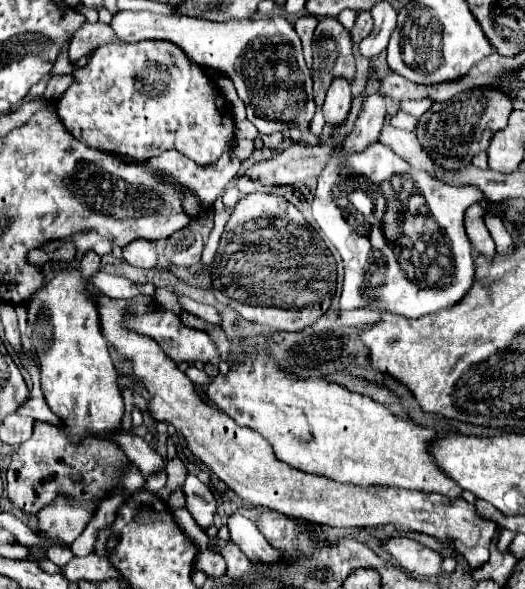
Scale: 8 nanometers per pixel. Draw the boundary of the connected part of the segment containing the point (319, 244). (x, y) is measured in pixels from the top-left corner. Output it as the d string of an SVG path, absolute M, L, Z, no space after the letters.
M252 192L238 200L224 226L212 268L212 290L220 304L232 308L242 318L282 332L296 332L310 326L330 308L336 292L336 260L320 234L308 224L302 212L278 194Z

